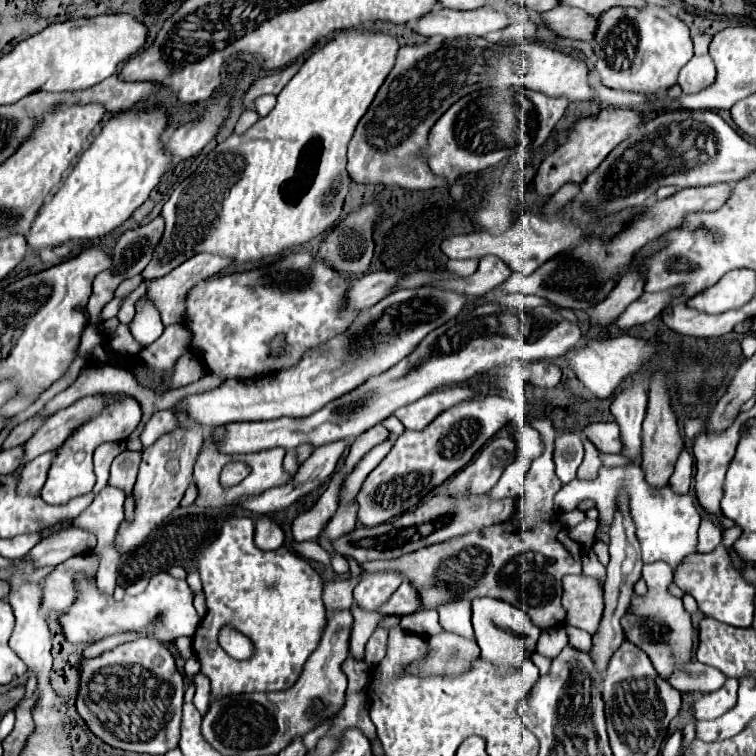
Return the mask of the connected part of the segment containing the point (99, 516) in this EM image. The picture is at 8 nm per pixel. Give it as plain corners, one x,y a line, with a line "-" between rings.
102,488
100,494
94,498
94,502
78,516
72,520
74,526
86,530
86,532
92,532
98,540
96,548
94,548
94,554
100,558
100,566
98,566
98,574
96,574
96,580
98,580
98,588
106,594
114,594
114,586
116,586
116,572
118,572
118,562
120,562
121,553
116,550
116,532
124,520
124,500
126,496
122,492
118,492
118,488

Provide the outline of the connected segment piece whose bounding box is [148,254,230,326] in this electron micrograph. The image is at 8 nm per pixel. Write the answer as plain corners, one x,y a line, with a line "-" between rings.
196,254
192,256
190,260
186,260
184,264
180,264
178,268
174,268
170,274
158,278
158,280
152,280
148,284
148,298
156,304
156,308
160,310
160,316
162,316
162,322
164,326
174,324
174,322
182,322
184,316
186,316
186,296
188,296
188,290
194,288
198,282
202,280
208,280
216,274
220,274
224,268
228,268
230,260
222,258
222,256
214,256
214,254

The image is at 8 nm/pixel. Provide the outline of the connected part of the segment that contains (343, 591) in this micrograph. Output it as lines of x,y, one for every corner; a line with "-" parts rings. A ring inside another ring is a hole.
338,578
332,582
324,582
324,606
328,608
328,612
338,612
338,610
346,610
352,606
352,590
356,580
348,580
348,578

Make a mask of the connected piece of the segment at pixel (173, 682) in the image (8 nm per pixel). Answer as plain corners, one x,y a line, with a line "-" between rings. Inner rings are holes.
138,638
96,658
82,660
78,674
76,710
88,730
102,742
146,754
166,754
178,748
184,682
166,646
150,638

